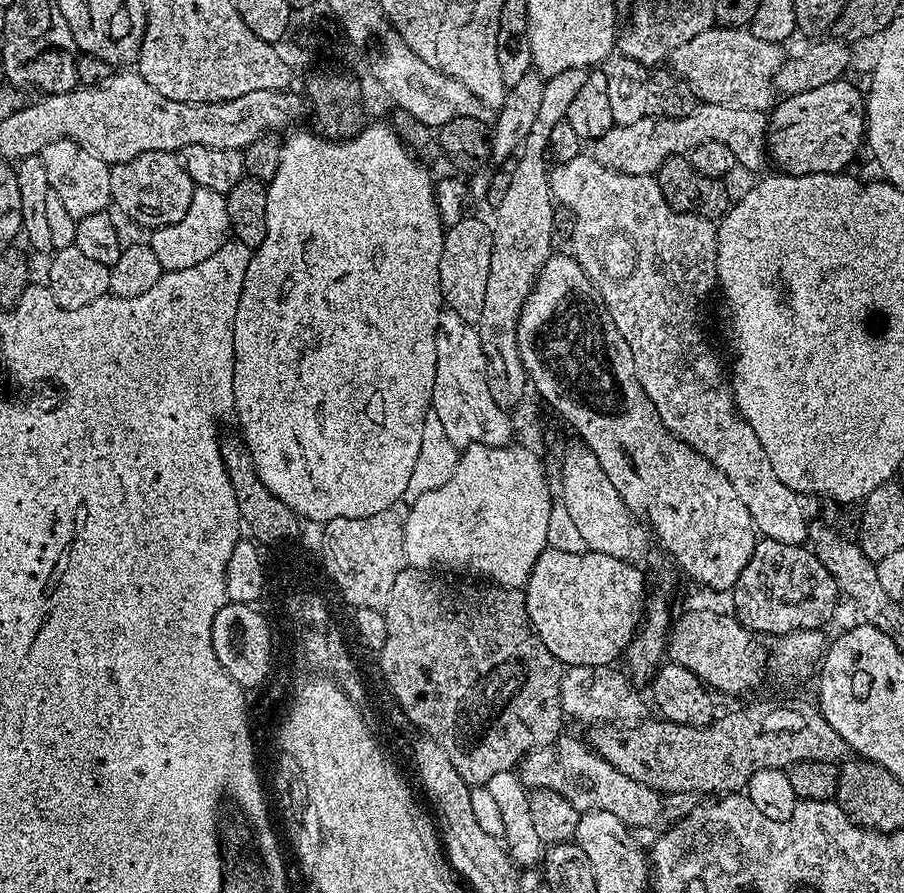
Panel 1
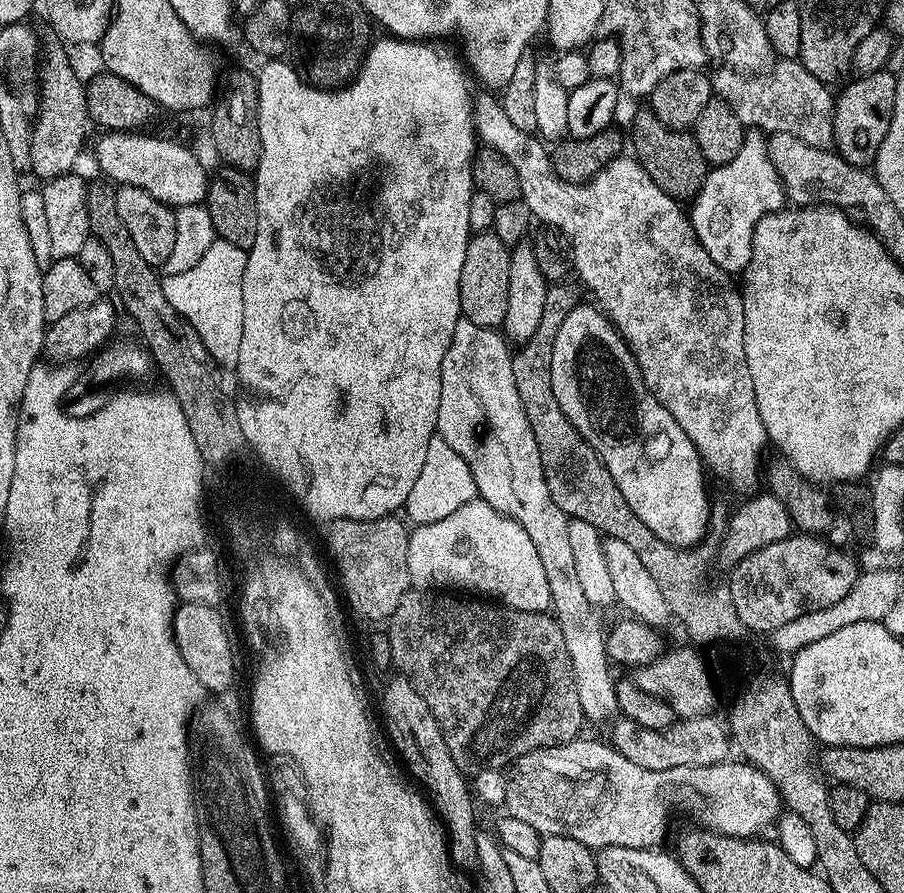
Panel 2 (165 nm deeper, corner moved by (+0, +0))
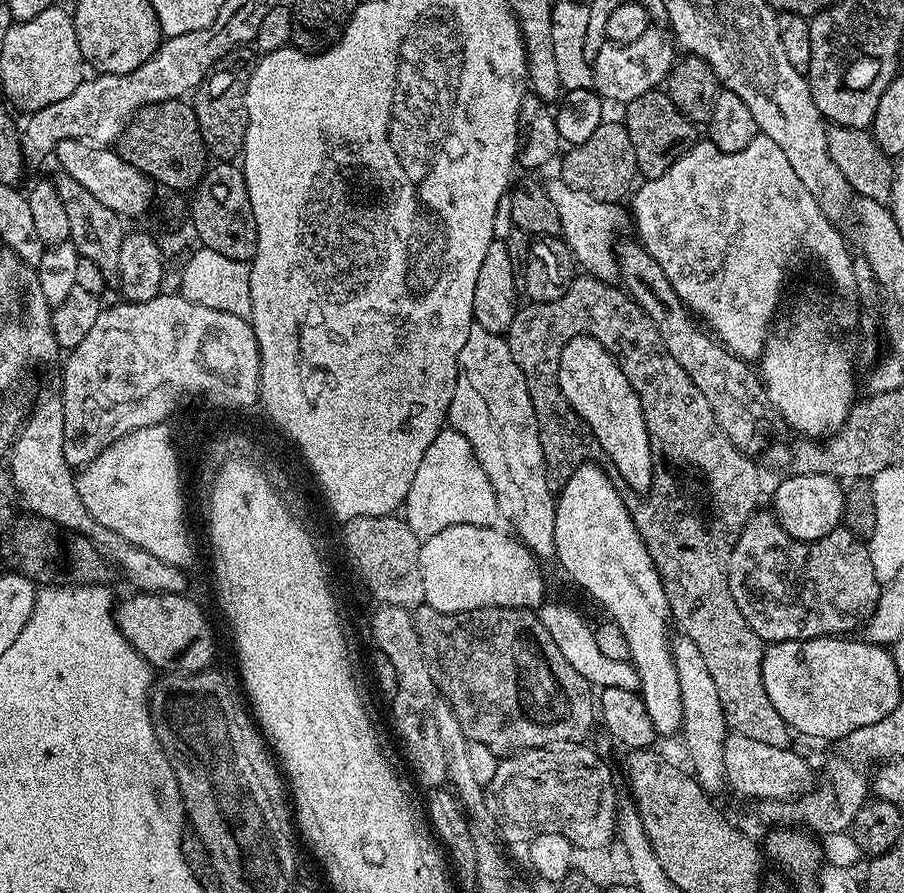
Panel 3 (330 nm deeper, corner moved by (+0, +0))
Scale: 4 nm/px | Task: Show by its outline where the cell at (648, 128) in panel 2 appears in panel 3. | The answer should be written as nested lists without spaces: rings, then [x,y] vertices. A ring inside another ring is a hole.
[[[667,91],[642,94],[642,98],[634,98],[623,105],[622,112],[622,123],[629,131],[631,145],[634,146],[637,170],[644,180],[653,180],[666,174],[666,170],[670,170],[670,166],[674,166],[674,162],[678,162],[678,158],[682,158],[682,154],[686,154],[698,142],[697,125],[685,118],[678,106],[674,106]]]

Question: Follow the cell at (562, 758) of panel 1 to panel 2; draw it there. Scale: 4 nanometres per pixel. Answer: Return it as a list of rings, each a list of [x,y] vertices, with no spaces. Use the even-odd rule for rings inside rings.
[[[577,738],[568,744],[559,744],[553,748],[535,748],[532,752],[526,753],[525,756],[519,756],[519,758],[507,765],[504,777],[506,798],[503,803],[507,815],[514,818],[522,818],[522,822],[530,822],[530,826],[534,826],[534,830],[538,830],[544,836],[569,836],[593,850],[609,848],[610,846],[622,846],[623,844],[631,848],[659,849],[663,845],[660,843],[668,836],[668,823],[671,822],[672,815],[675,812],[685,812],[692,819],[692,822],[710,829],[711,832],[721,832],[727,836],[742,836],[745,838],[752,838],[757,834],[763,833],[760,832],[763,828],[769,827],[768,829],[771,829],[782,815],[782,799],[779,788],[767,774],[762,770],[758,770],[753,764],[747,762],[739,762],[740,764],[725,762],[714,766],[673,766],[670,770],[642,770],[642,766],[634,766],[634,762],[630,762],[630,758],[626,758],[623,754],[616,751],[611,743],[605,742],[603,744],[600,740],[584,739]],[[620,820],[624,820],[624,836],[620,836]]]

